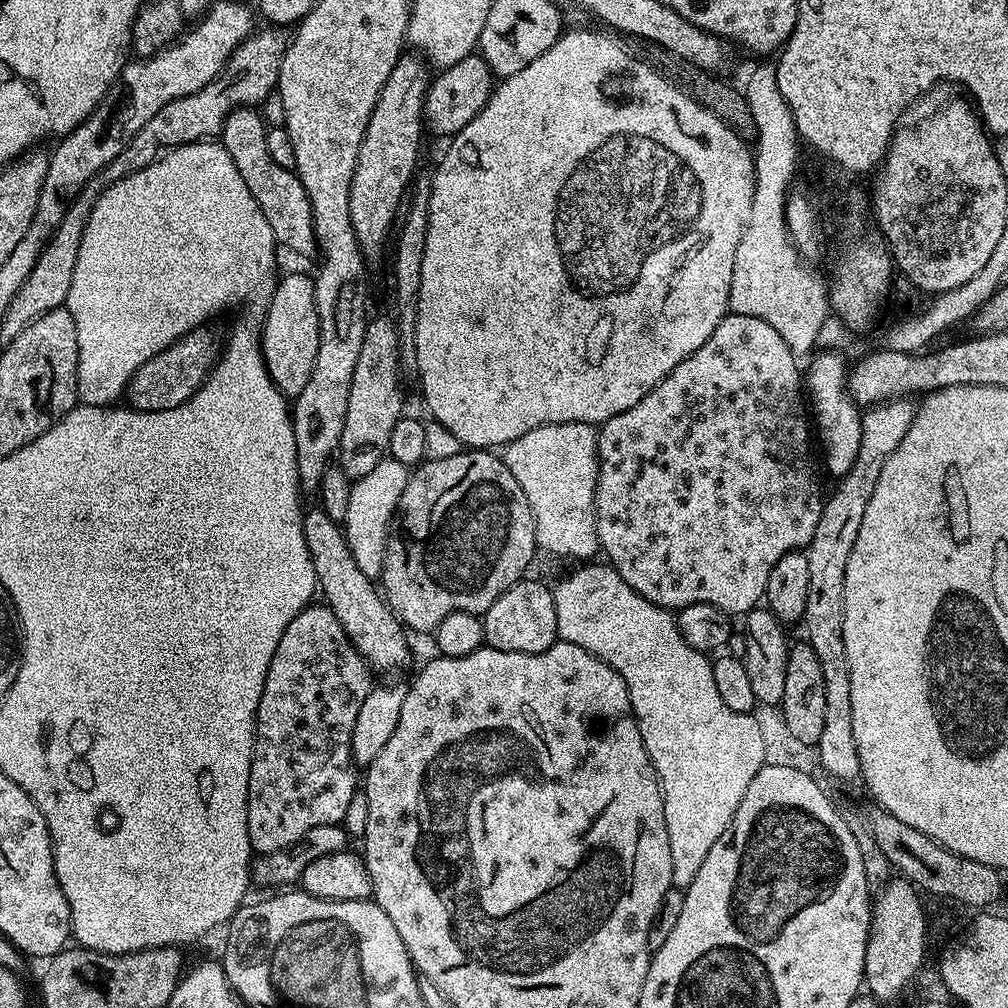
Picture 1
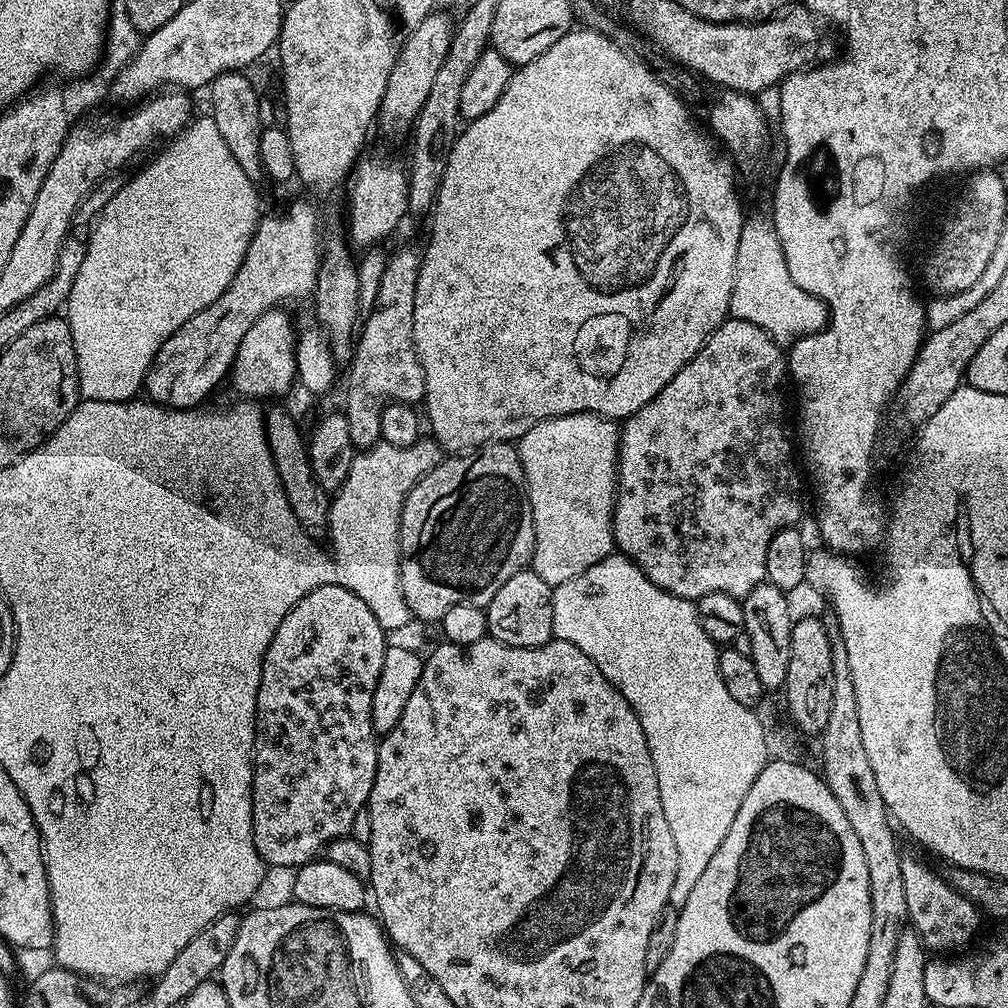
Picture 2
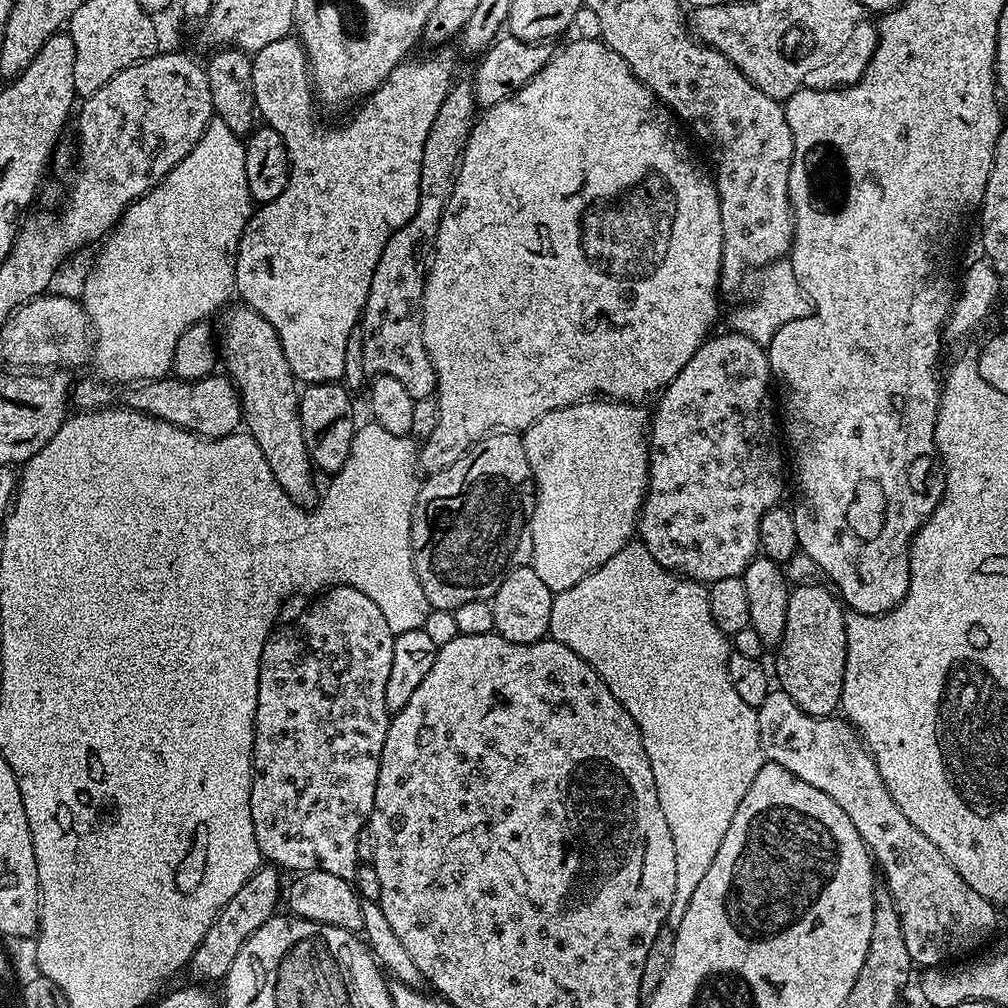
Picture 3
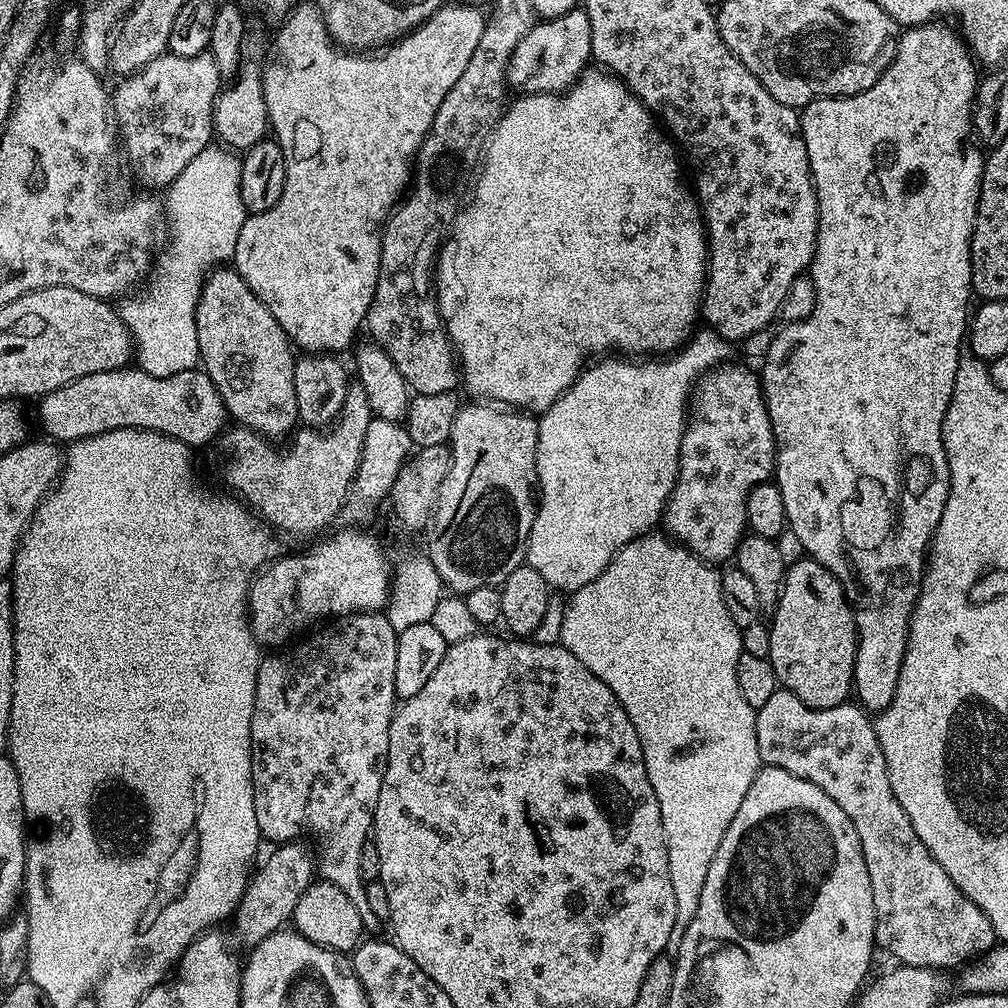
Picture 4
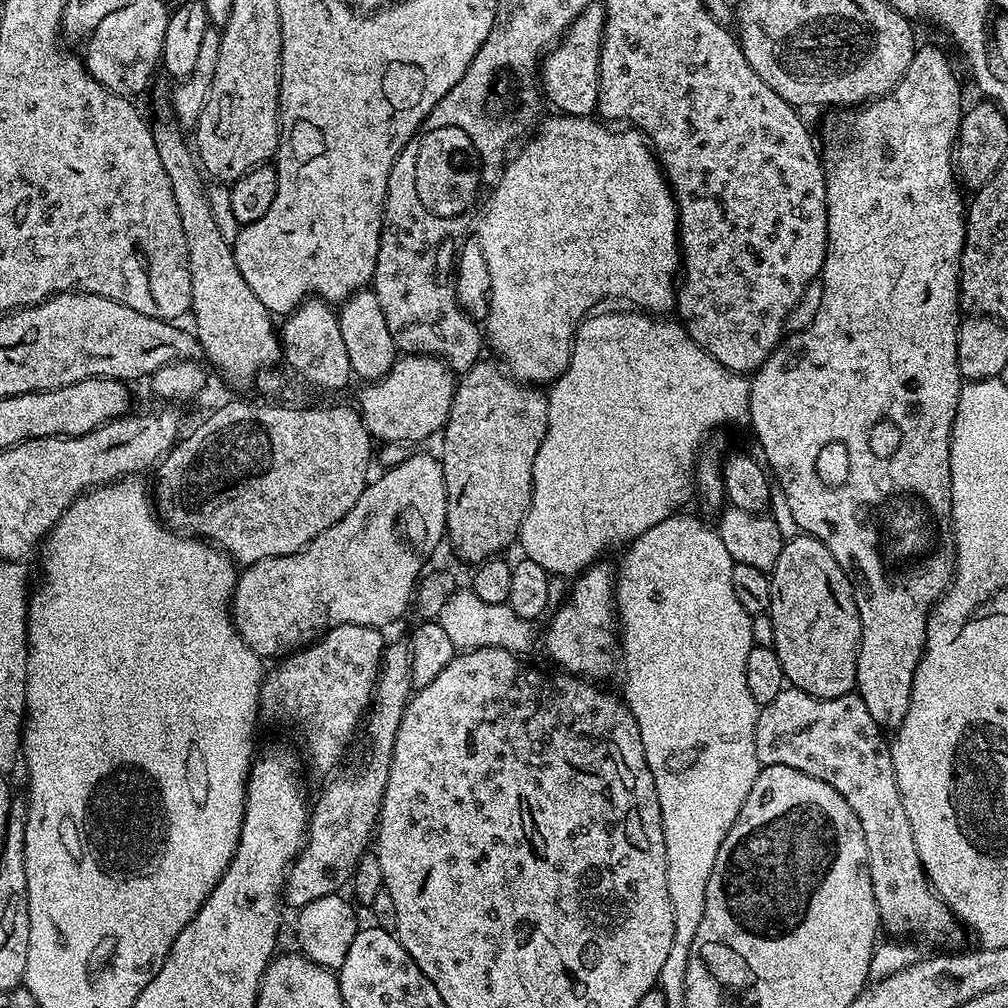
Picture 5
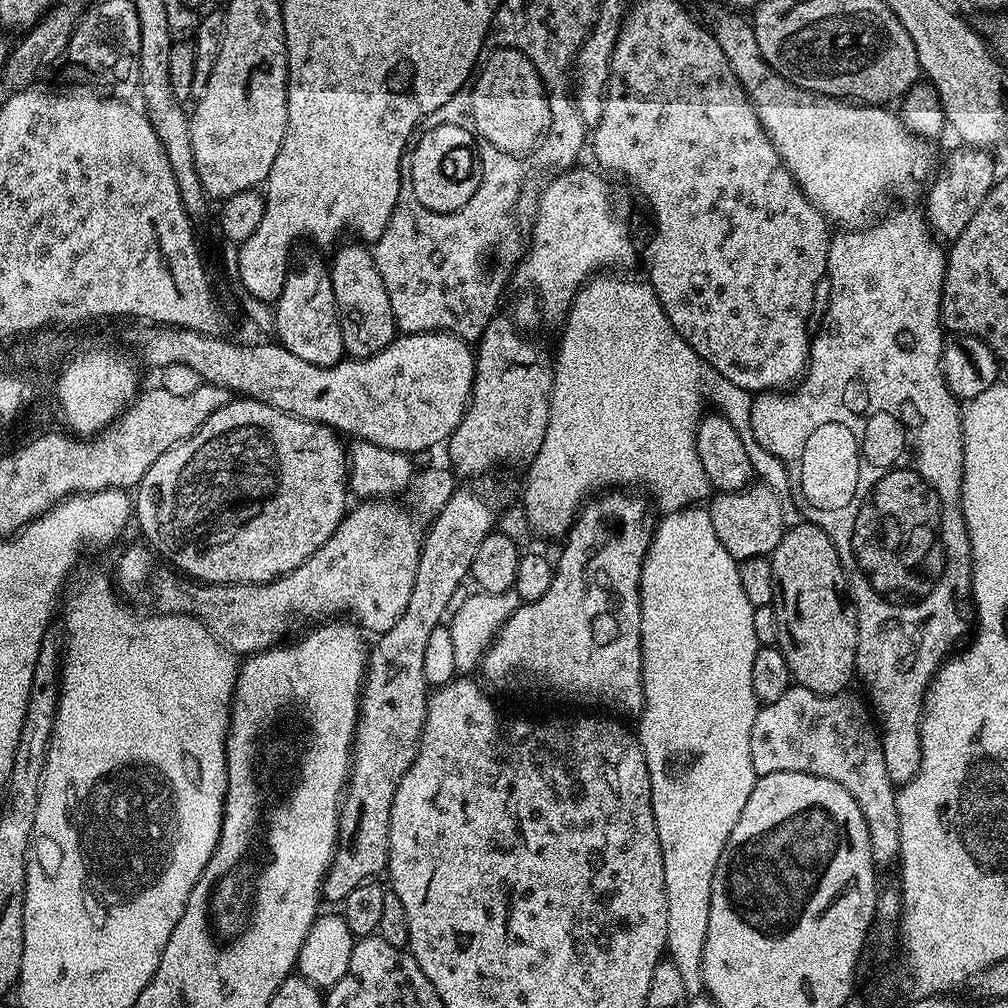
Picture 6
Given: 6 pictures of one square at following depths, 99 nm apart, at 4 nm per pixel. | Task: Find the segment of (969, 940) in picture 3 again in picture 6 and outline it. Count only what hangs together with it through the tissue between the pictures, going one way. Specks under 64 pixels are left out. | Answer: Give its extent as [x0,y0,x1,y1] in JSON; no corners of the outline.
[750,686,900,866]

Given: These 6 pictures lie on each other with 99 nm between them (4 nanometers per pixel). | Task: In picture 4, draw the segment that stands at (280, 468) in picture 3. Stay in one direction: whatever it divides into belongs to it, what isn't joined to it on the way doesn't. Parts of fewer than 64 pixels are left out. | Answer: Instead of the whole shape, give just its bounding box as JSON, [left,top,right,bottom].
[194,266,298,438]

